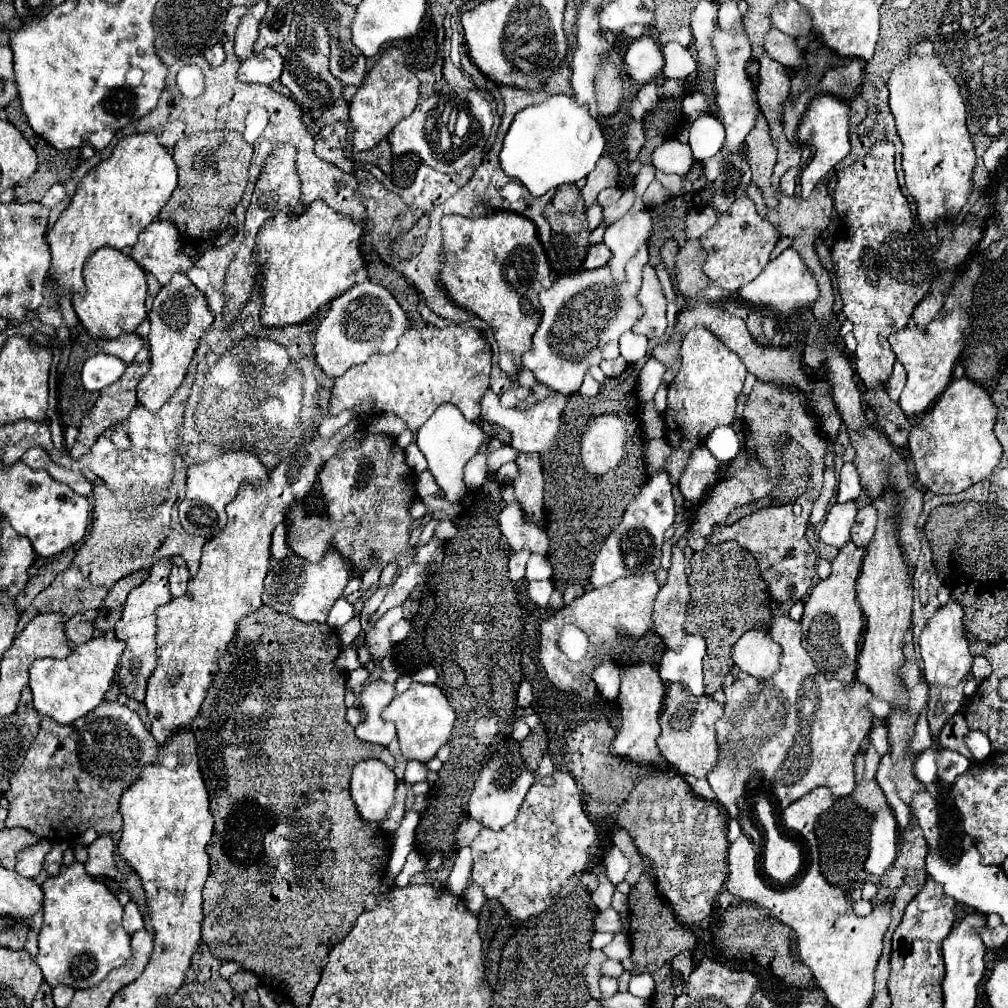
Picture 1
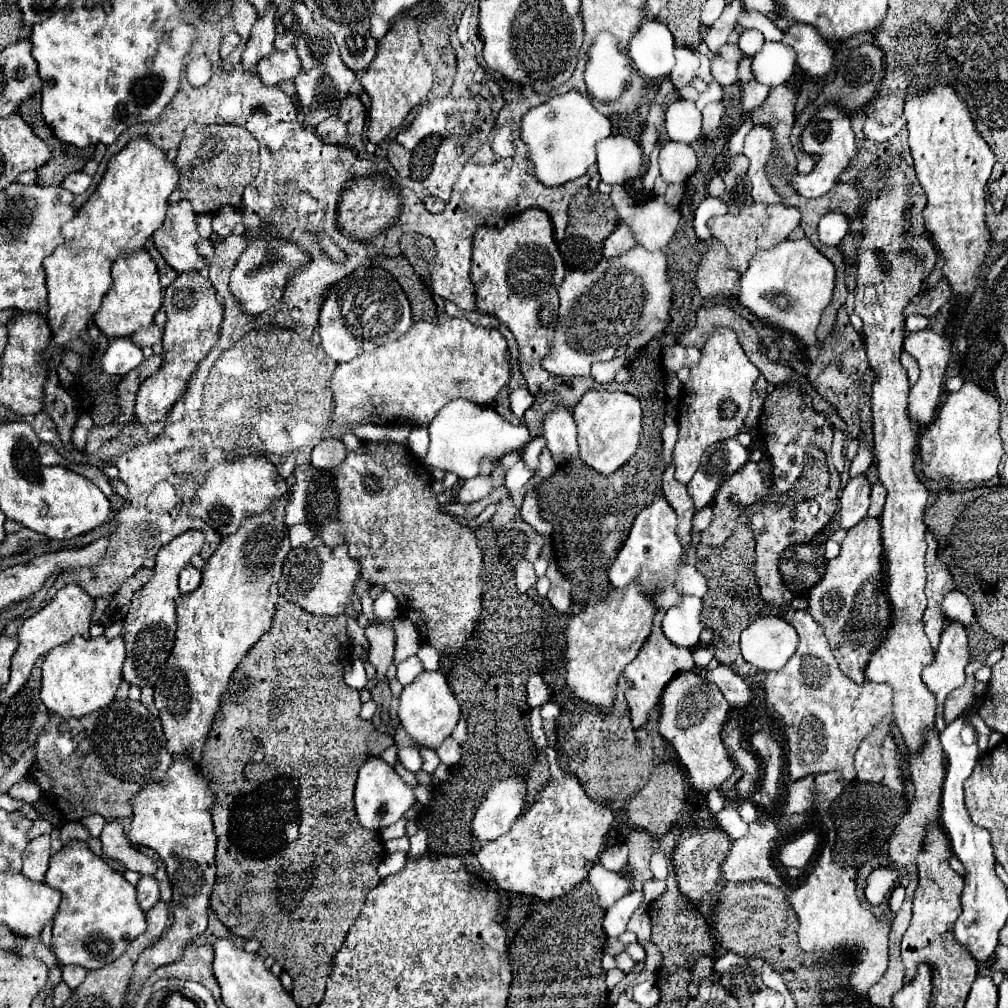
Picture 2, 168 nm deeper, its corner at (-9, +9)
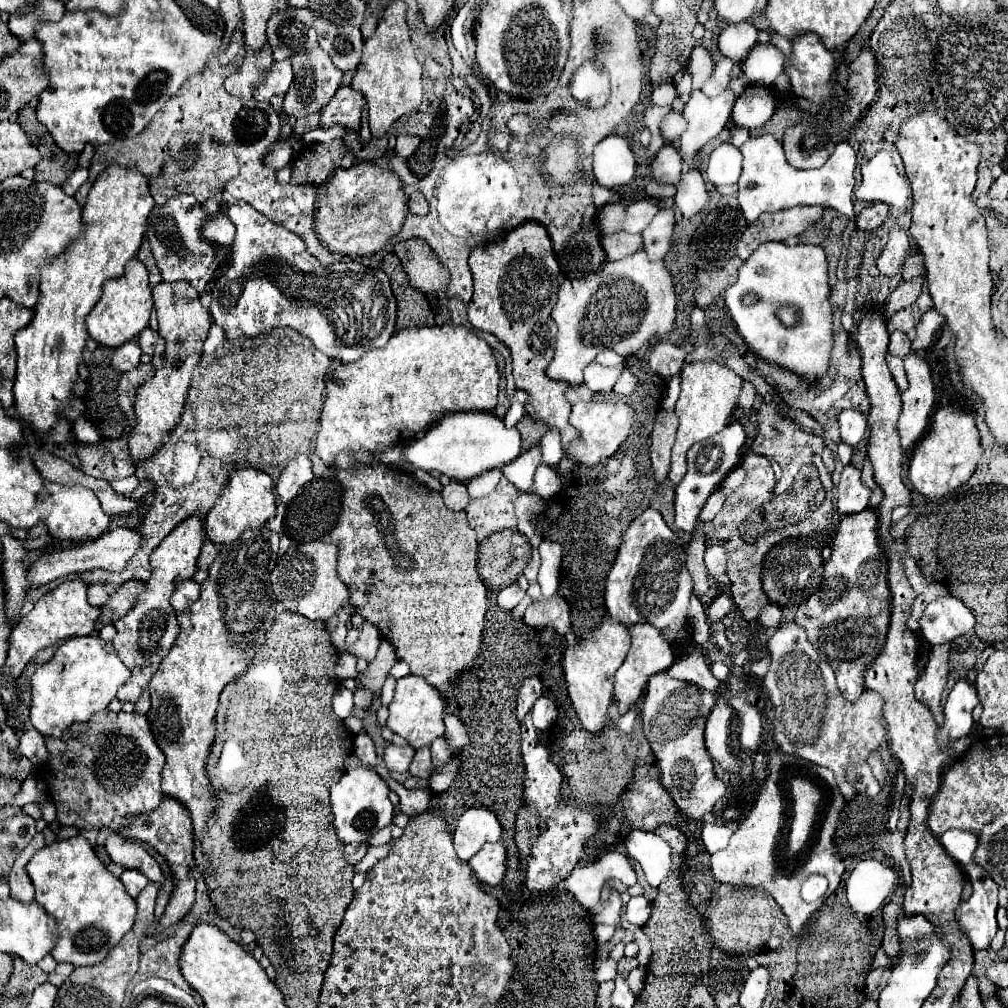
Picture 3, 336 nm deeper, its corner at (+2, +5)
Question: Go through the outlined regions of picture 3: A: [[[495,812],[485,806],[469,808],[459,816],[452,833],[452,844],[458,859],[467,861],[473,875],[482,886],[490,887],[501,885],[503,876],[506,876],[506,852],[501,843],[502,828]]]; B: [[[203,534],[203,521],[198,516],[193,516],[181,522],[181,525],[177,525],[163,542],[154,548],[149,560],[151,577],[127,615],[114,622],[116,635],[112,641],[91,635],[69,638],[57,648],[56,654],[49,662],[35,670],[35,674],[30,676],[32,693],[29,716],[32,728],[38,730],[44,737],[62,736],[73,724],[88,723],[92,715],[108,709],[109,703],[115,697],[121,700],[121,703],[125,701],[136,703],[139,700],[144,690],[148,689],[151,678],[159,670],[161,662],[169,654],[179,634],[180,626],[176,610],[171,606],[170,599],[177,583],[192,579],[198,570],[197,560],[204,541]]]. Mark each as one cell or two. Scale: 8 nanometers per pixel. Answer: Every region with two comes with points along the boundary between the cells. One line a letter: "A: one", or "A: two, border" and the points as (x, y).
A: two, border (500, 841), (485, 843), (468, 861)
B: two, border (112, 641), (112, 646), (120, 661), (130, 672), (117, 689), (116, 696)

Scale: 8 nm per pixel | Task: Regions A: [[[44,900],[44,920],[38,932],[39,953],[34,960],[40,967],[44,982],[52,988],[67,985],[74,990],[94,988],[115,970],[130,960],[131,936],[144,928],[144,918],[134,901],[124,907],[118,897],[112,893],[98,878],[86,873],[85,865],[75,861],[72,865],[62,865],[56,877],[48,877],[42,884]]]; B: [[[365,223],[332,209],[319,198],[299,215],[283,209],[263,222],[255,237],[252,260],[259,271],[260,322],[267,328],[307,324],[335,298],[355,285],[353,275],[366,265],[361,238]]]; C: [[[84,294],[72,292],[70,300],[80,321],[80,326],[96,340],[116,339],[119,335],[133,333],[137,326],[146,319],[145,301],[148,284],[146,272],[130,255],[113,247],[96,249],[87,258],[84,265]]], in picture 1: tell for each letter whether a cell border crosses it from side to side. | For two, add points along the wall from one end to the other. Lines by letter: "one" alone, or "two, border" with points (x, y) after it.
A: two, border (124, 907), (121, 923), (124, 930), (130, 936)
B: one
C: one

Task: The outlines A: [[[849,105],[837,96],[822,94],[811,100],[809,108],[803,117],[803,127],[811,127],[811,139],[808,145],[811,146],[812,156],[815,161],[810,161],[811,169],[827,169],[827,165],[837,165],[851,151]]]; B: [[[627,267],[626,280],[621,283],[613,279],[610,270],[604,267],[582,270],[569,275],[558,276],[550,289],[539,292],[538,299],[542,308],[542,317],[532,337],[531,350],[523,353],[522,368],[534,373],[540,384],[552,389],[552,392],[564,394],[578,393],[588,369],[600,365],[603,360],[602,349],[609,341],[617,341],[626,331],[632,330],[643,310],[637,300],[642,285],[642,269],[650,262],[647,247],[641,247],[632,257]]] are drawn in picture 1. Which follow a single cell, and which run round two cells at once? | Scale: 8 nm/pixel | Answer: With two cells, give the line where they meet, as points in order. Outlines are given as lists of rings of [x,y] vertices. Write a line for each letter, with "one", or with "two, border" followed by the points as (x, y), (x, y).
A: one
B: one

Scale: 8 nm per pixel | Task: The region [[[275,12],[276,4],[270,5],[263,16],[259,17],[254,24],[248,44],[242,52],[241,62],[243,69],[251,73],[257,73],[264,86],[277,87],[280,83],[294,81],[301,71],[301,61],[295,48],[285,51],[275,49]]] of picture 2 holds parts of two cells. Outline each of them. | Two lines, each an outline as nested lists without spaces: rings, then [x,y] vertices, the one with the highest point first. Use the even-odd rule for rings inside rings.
[[[276,4],[270,5],[263,16],[254,24],[248,44],[242,52],[241,62],[243,69],[251,73],[257,73],[257,65],[260,60],[269,56],[275,49],[275,12]]]
[[[295,48],[285,51],[274,49],[269,56],[260,60],[257,75],[264,86],[277,87],[280,83],[294,81],[300,74],[301,61]]]

